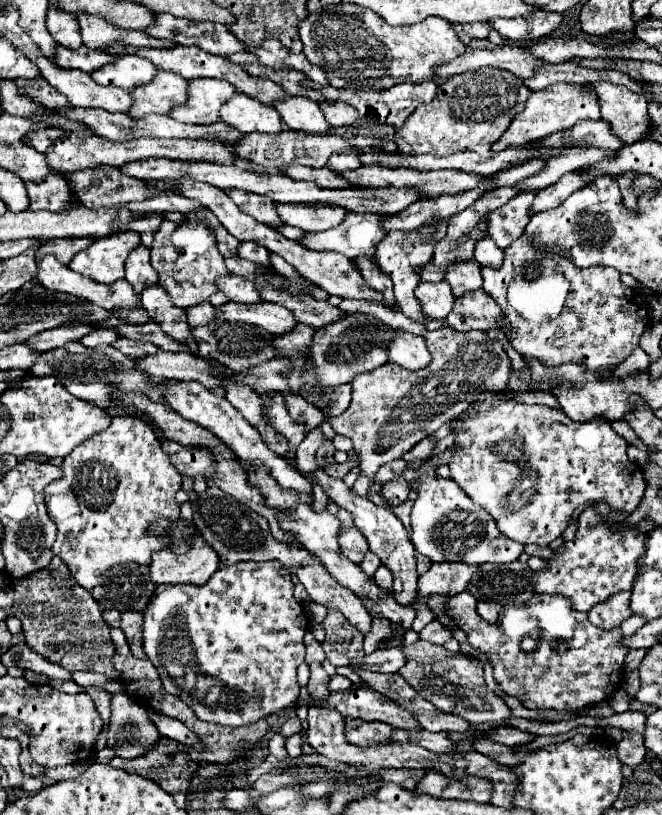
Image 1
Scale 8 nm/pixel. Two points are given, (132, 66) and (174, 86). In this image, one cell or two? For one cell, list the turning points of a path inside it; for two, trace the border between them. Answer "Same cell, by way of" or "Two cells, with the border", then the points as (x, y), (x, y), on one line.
Two cells, with the border (130, 91), (133, 87), (138, 87), (152, 81), (158, 70)

